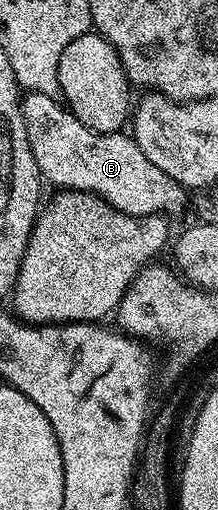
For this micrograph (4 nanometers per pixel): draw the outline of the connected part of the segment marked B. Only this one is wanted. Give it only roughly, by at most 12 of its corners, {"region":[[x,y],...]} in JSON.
{"region":[[27,93],[29,148],[49,185],[129,216],[173,216],[185,188],[131,135],[88,130]]}

